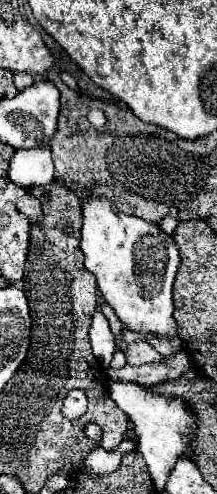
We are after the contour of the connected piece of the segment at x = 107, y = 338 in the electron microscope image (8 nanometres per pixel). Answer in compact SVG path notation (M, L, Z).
M98 308L98 310L94 312L94 316L92 316L92 326L90 326L90 346L92 346L94 356L102 362L102 366L108 366L110 360L112 360L116 342L114 342L114 336L112 336L112 332L110 332L108 320L106 320L106 316L102 314L100 308Z

